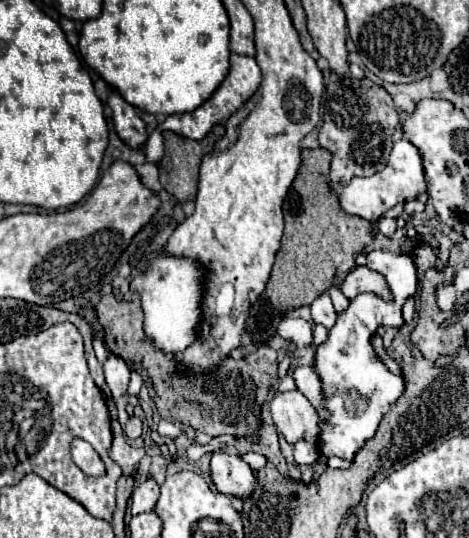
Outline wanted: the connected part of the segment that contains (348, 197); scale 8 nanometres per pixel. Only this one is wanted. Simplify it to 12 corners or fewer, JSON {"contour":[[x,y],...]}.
{"contour":[[394,143],[384,171],[332,185],[346,213],[376,223],[426,193],[422,155]]}

